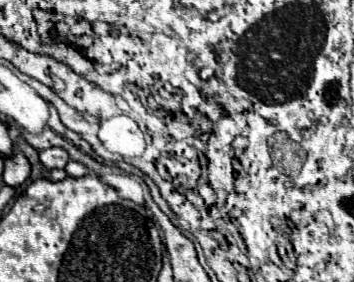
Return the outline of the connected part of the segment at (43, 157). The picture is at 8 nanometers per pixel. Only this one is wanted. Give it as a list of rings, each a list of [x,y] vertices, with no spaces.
[[[59,146],[47,148],[47,150],[43,150],[39,154],[39,160],[49,170],[53,170],[53,168],[65,168],[65,164],[69,162],[69,152],[63,150],[63,148],[59,148]]]

